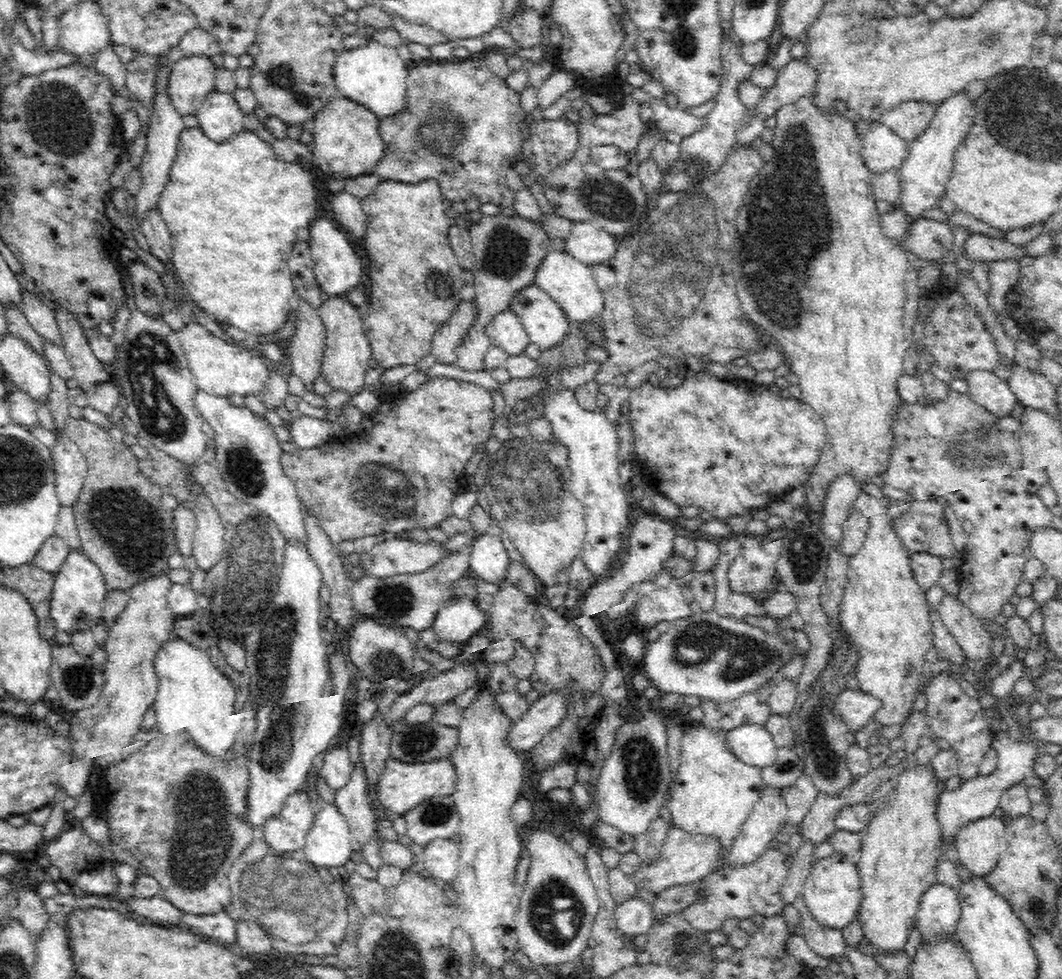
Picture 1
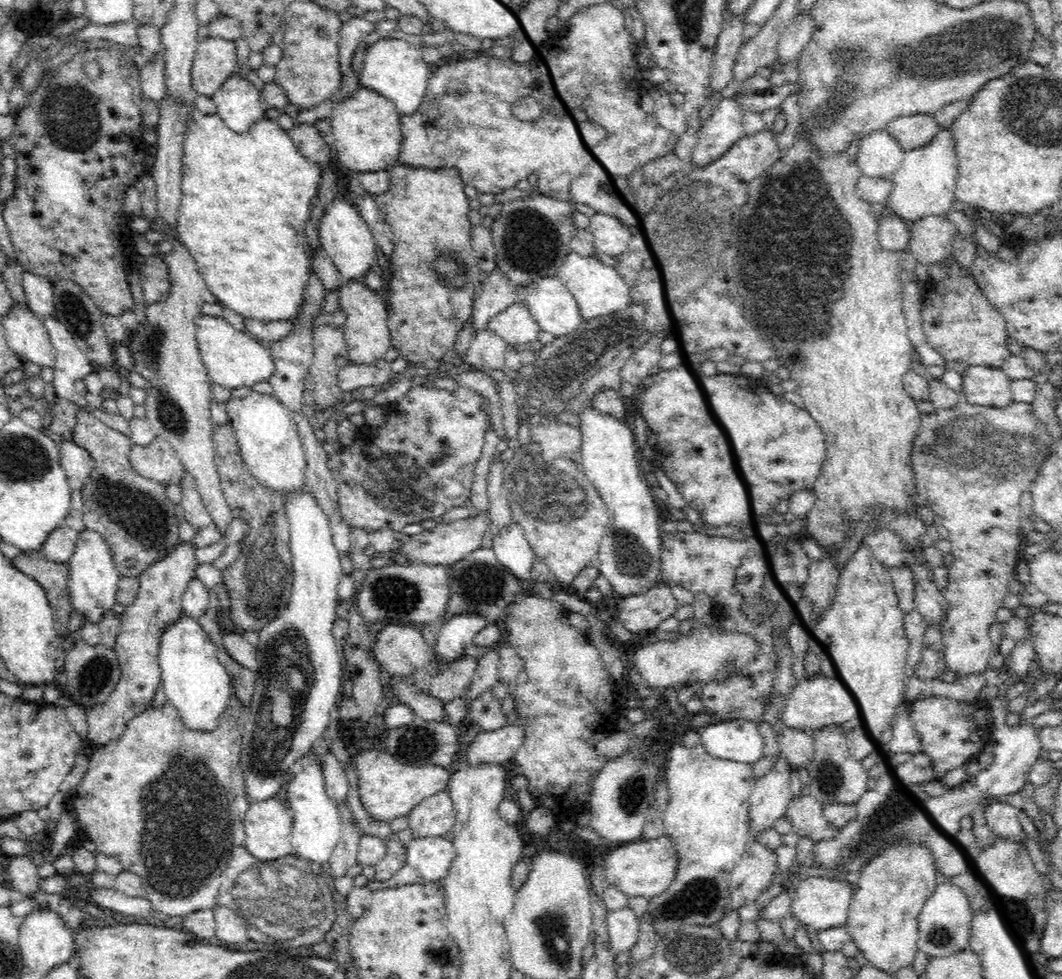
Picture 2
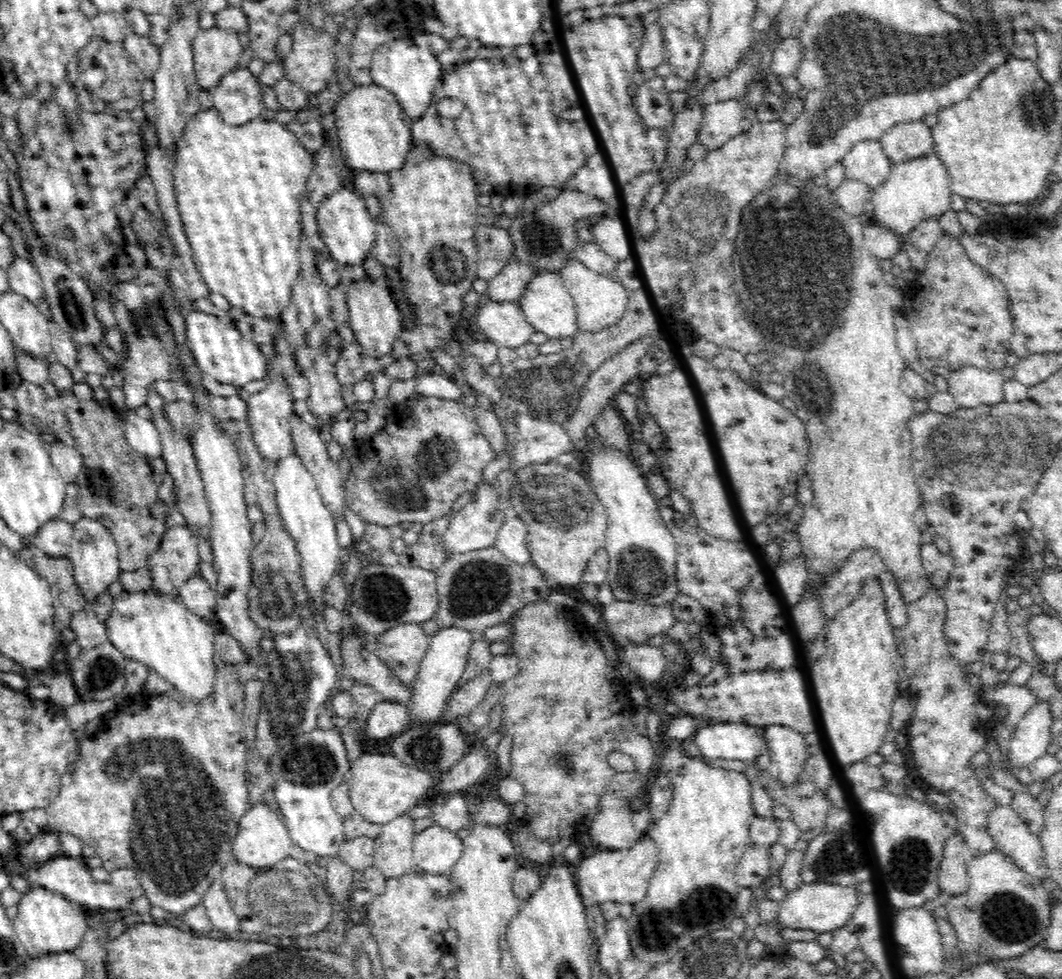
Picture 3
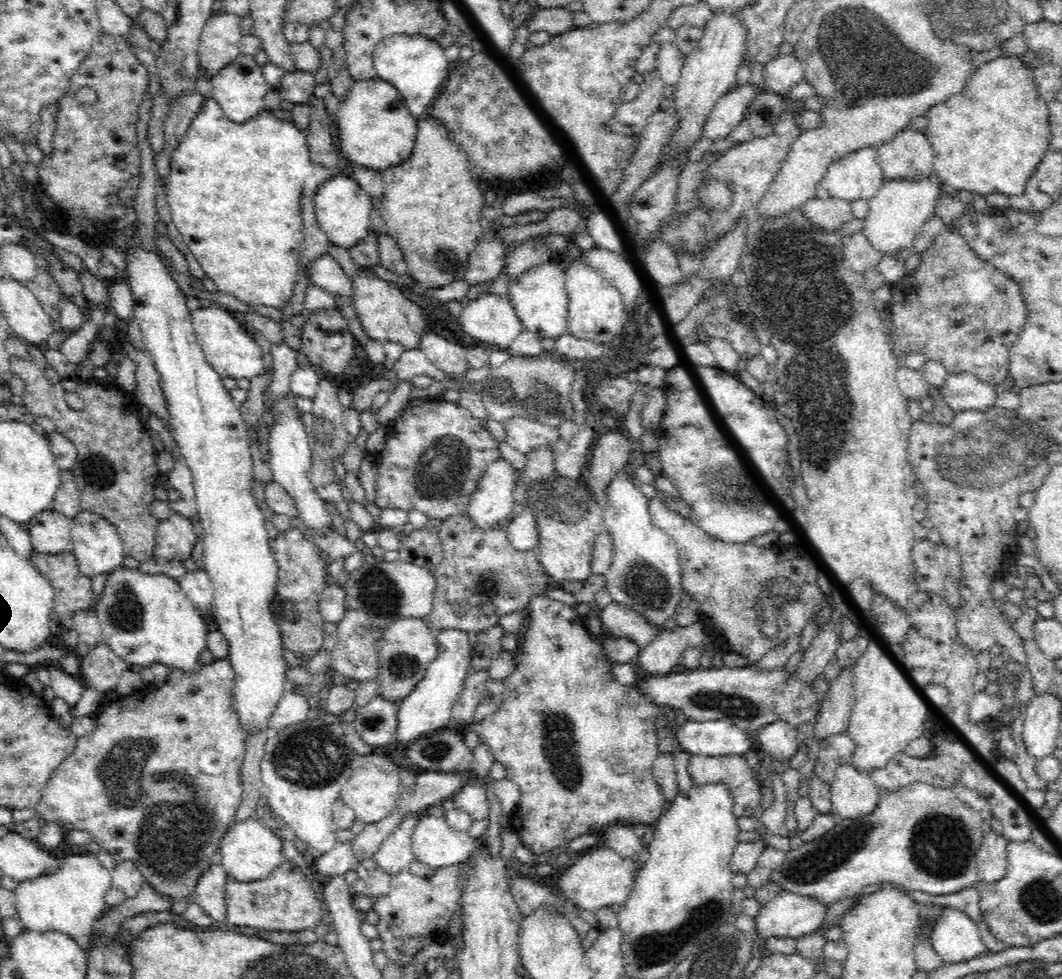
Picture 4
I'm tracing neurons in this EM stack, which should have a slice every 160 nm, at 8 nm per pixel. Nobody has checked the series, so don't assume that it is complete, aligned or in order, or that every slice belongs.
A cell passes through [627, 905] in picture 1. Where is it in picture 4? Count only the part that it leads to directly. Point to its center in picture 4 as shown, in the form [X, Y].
[605, 958]

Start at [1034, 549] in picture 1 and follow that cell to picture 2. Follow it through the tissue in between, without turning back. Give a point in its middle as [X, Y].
[1053, 573]

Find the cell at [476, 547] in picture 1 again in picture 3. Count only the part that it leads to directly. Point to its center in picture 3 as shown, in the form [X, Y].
[511, 541]

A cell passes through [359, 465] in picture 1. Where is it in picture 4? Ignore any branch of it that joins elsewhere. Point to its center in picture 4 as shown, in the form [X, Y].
[439, 451]

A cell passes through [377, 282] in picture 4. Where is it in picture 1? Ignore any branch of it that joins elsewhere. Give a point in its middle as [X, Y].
[348, 353]

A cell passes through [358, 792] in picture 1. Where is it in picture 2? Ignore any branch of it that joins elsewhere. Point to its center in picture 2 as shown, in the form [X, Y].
[345, 856]

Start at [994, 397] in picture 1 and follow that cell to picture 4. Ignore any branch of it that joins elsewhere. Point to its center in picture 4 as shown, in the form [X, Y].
[964, 392]

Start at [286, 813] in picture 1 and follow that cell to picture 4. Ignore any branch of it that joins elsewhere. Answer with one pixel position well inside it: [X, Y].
[250, 853]

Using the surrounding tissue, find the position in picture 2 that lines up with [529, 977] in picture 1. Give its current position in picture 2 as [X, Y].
[522, 978]

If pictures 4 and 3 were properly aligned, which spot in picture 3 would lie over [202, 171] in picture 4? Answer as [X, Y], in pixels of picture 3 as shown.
[201, 173]

